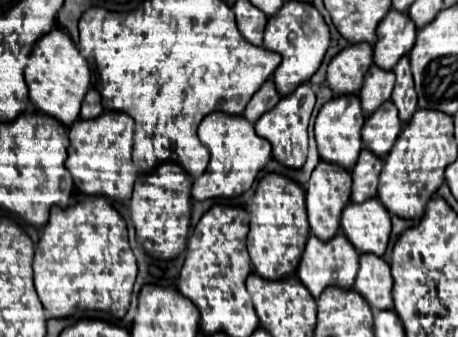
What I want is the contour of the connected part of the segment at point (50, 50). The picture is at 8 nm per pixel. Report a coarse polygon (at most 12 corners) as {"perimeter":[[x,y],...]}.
{"perimeter":[[68,34],[42,36],[24,70],[30,100],[70,126],[100,76]]}

